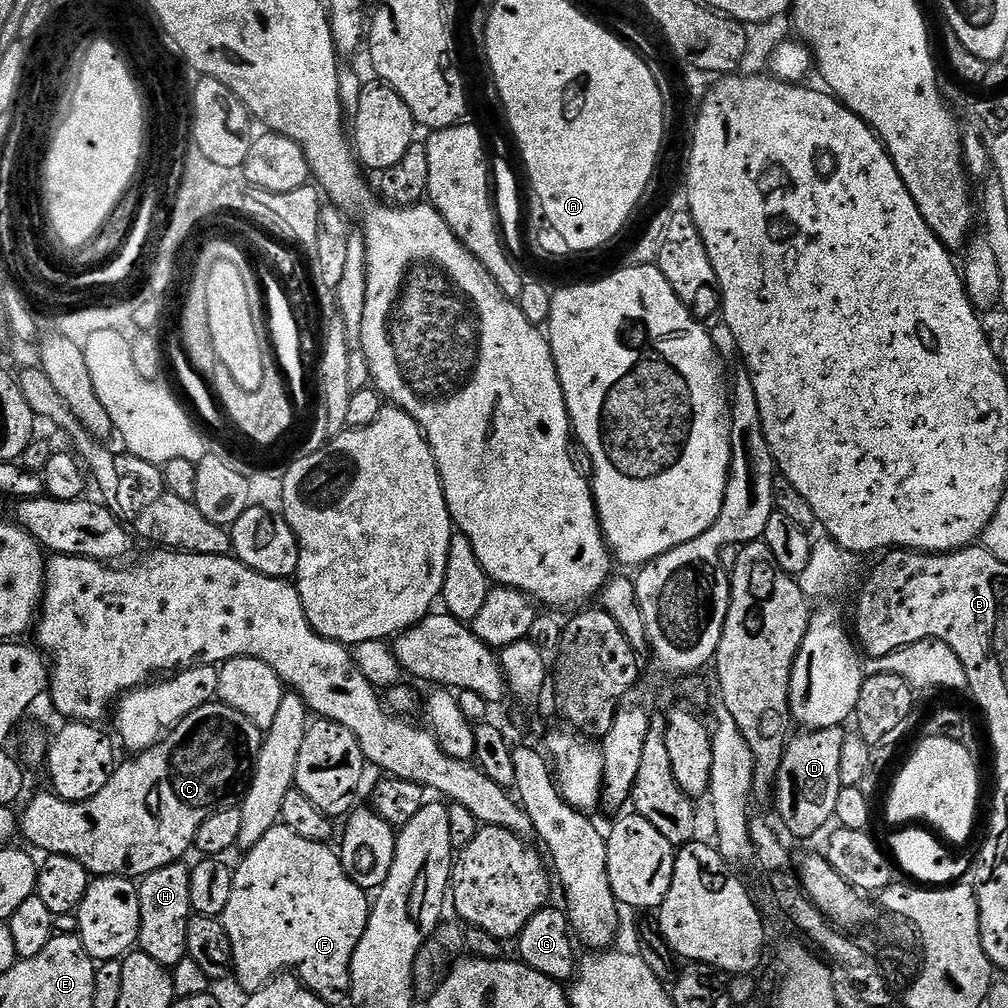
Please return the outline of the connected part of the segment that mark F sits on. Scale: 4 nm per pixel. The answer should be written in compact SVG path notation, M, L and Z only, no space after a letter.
M277 826L258 846L243 853L240 865L235 865L230 902L226 902L222 919L232 947L231 971L244 994L261 992L285 970L291 970L304 987L329 1006L342 1003L349 995L352 959L368 925L370 896L351 880L339 855L328 847L327 843L302 838L294 830Z

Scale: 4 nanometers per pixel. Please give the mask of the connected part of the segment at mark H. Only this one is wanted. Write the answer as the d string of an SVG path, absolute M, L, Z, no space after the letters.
M177 862L162 870L154 870L146 874L138 884L138 906L140 907L139 951L150 954L154 962L169 970L182 962L188 954L188 922L192 919L192 903L190 902L189 865Z

